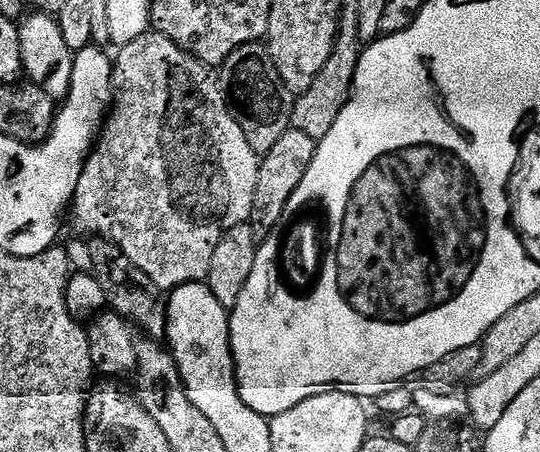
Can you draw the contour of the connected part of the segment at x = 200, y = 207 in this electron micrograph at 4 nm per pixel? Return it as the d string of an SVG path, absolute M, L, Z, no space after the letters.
M147 33L136 37L130 43L127 43L125 47L121 48L117 52L116 58L113 60L114 65L114 89L112 92L112 106L108 112L108 118L105 120L104 126L101 128L100 134L90 152L86 156L86 163L82 166L82 172L80 173L80 181L76 185L74 190L74 197L72 200L72 212L74 211L74 227L82 235L103 235L102 239L114 244L121 251L127 261L133 265L136 269L140 269L146 276L157 285L159 292L170 293L175 287L182 286L188 282L202 281L210 274L210 266L212 265L212 253L216 253L216 245L220 245L220 241L224 237L224 233L228 229L232 229L236 225L241 223L250 223L254 214L254 194L256 193L256 177L258 176L258 164L260 162L260 156L254 152L252 145L248 145L248 137L244 133L241 122L236 118L232 112L226 108L226 103L222 99L205 99L201 95L201 91L206 87L206 75L207 72L203 70L204 64L195 58L194 55L190 55L180 45L176 45L166 35L160 35L157 33Z

